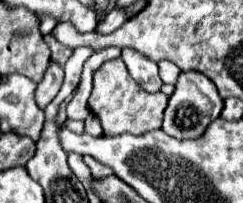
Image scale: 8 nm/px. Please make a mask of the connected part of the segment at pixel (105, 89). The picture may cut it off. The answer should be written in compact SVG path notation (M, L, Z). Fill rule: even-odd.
M109 60L93 74L93 92L89 96L89 108L101 120L103 132L107 136L119 136L123 132L143 134L161 128L167 102L169 98L163 92L151 96L149 92L141 90L141 86L135 84L135 80L129 76L123 60Z

